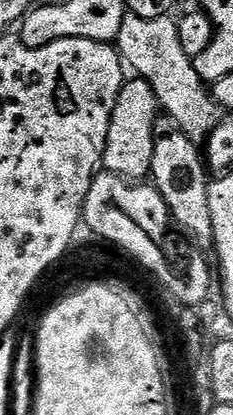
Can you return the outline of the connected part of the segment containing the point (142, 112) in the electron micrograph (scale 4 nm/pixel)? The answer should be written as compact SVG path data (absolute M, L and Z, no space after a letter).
M142 79L124 80L113 107L109 123L109 139L103 152L102 168L119 177L128 178L136 183L142 182L150 174L153 163L153 147L157 136L155 120L161 117L159 101L155 98L153 87Z

